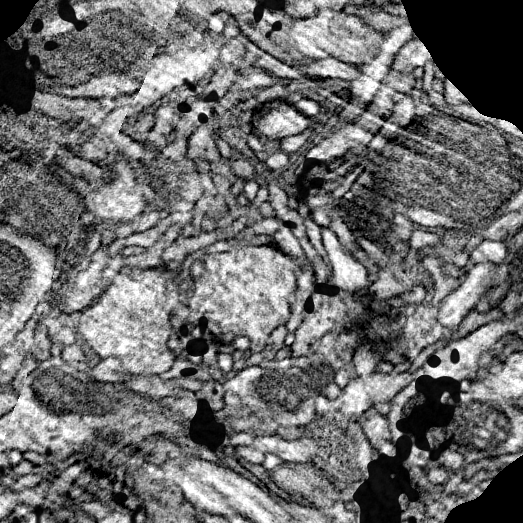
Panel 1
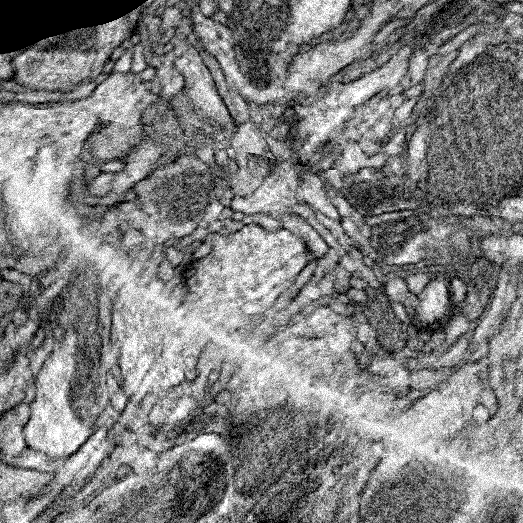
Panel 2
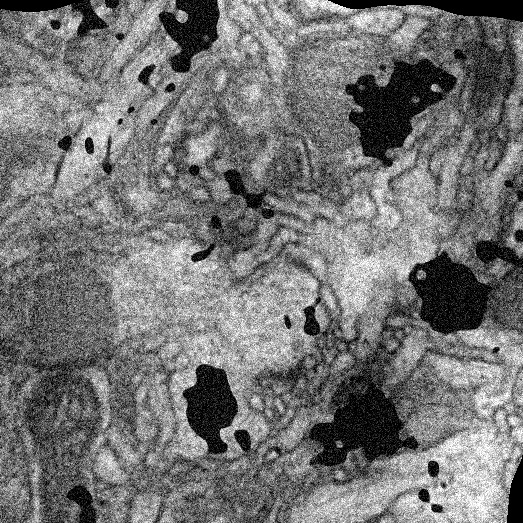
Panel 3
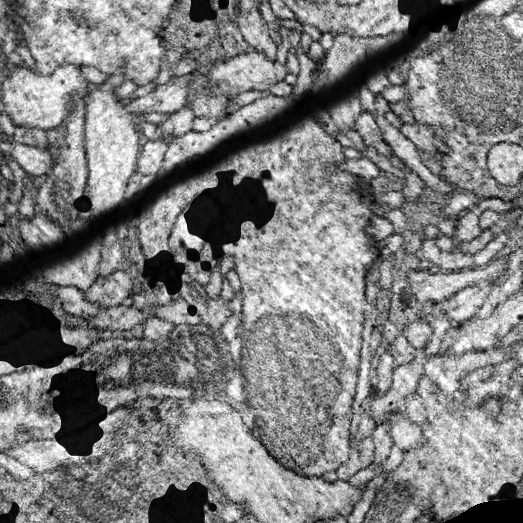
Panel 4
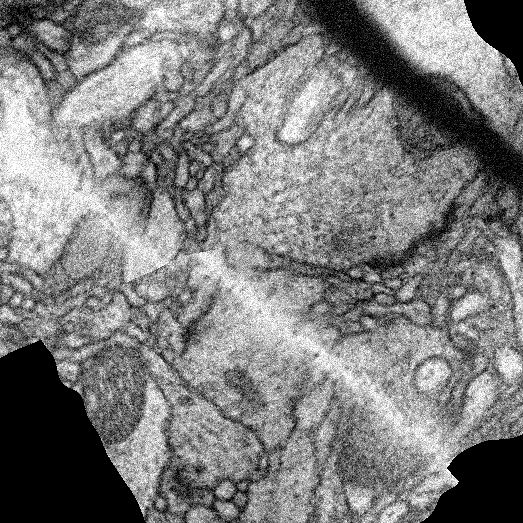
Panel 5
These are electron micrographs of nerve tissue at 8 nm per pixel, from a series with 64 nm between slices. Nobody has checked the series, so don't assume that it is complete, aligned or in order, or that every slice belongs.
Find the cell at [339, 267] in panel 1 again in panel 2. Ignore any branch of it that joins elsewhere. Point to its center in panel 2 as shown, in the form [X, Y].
[311, 190]

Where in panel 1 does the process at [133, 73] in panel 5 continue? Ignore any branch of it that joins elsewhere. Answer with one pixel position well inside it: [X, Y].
[211, 489]

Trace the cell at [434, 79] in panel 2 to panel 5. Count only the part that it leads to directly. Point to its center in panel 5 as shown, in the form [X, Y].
[311, 407]

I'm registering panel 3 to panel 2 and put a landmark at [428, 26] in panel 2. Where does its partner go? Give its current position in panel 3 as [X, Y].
[479, 119]

